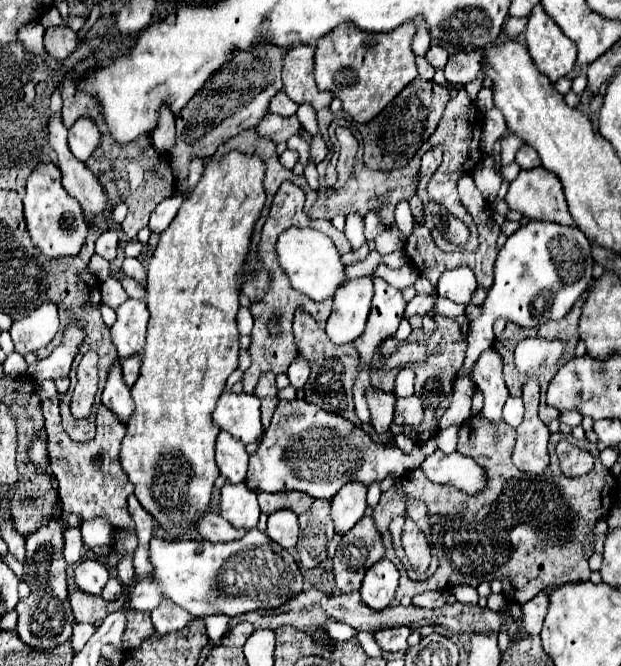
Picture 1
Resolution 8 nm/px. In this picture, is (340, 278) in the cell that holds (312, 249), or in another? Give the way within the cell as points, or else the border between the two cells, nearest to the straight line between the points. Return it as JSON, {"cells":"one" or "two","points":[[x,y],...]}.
{"cells":"one","points":[[323,267]]}

